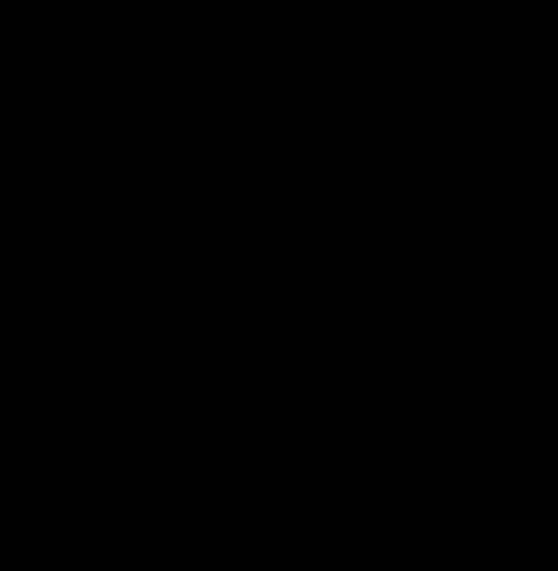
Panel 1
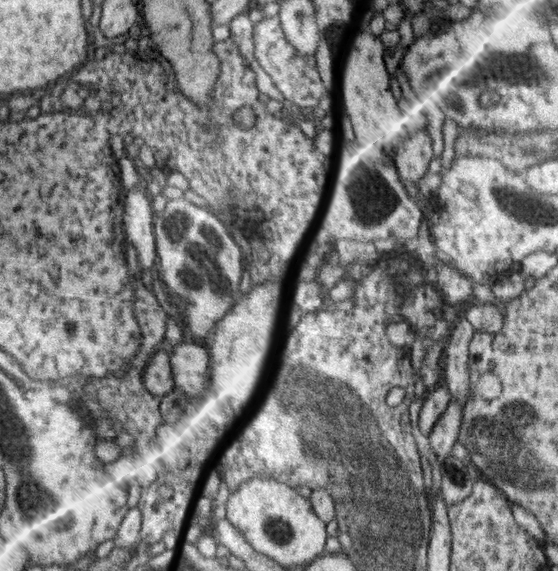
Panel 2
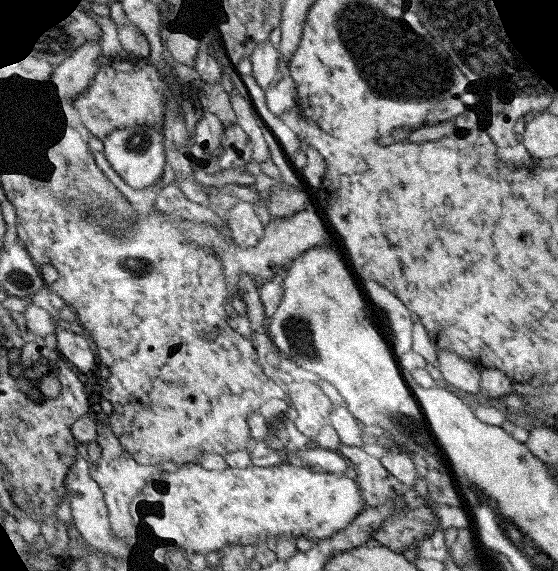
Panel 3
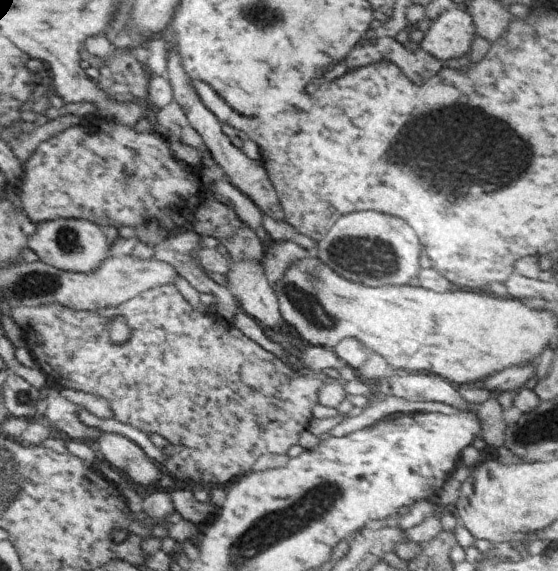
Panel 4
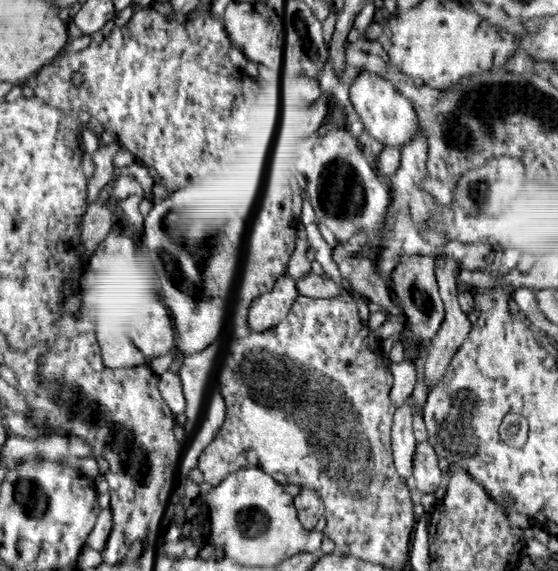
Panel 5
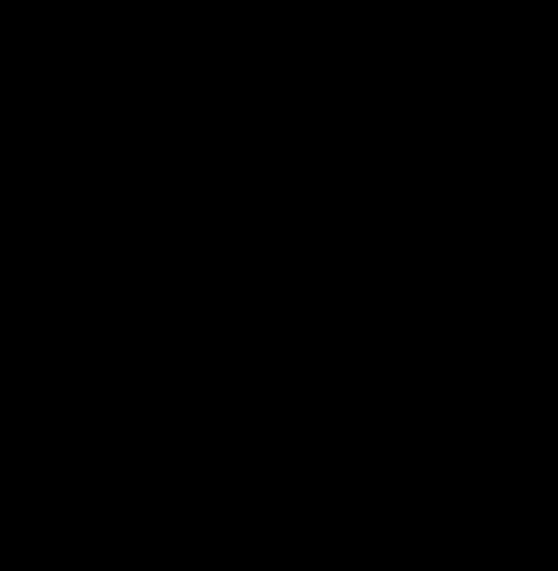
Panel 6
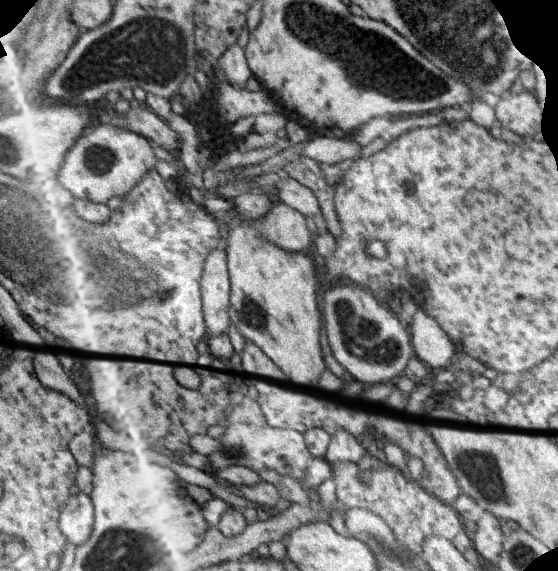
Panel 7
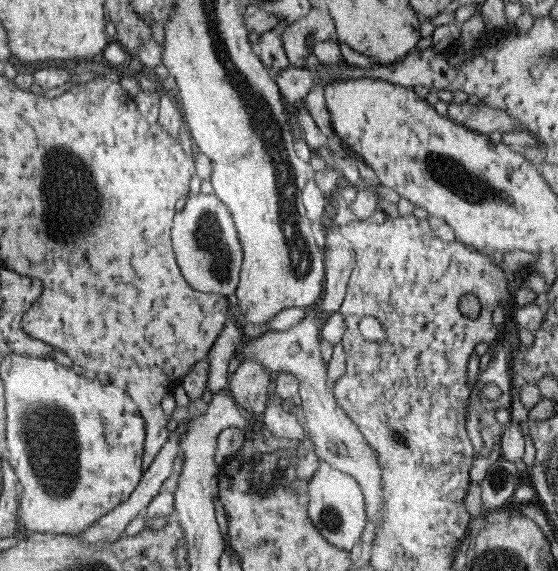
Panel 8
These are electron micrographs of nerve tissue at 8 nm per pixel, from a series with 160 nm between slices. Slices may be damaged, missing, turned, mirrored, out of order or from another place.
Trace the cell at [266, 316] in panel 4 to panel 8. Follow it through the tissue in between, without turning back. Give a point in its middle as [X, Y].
[339, 442]

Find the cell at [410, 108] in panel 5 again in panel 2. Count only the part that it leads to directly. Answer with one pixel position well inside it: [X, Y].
[358, 55]

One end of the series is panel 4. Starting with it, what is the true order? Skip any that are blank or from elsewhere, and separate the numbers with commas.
4, 8, 3, 7, 2, 5

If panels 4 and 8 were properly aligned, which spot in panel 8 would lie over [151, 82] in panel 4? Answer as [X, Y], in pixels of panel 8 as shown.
[169, 522]

